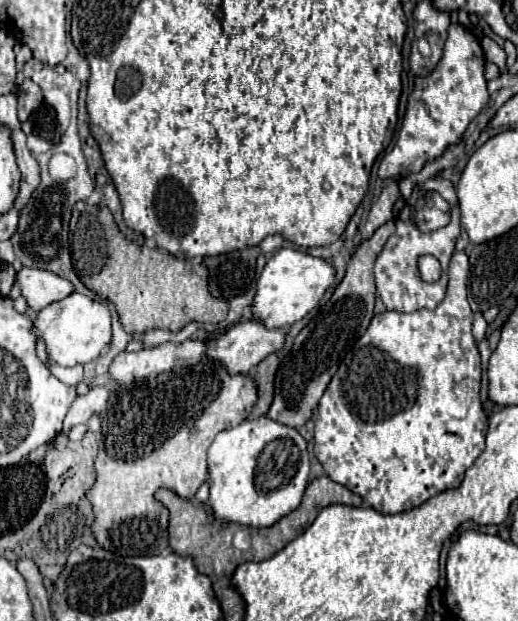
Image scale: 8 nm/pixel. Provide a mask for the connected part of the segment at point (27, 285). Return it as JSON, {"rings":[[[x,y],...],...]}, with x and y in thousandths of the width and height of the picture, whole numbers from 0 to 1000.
{"rings":[[[42,430],[31,440],[31,456],[35,456],[54,494],[66,501],[85,498],[93,488],[116,485],[143,469],[143,462],[139,462],[139,456],[131,456],[131,449],[120,449],[85,433]]]}

